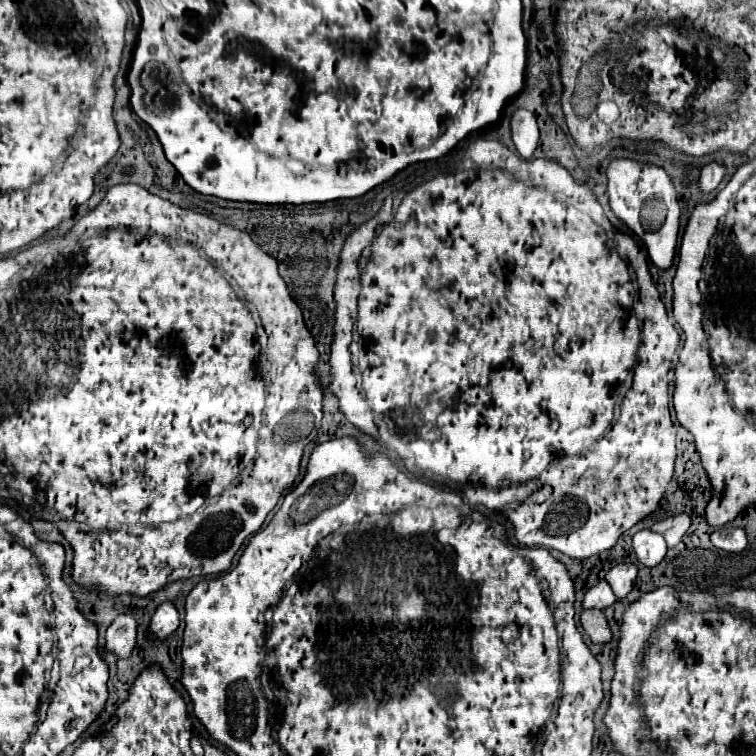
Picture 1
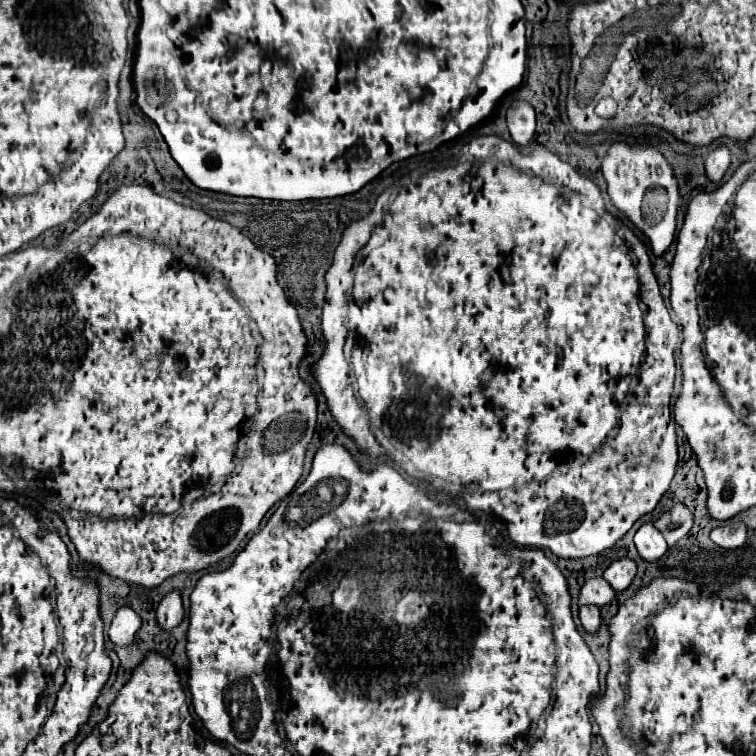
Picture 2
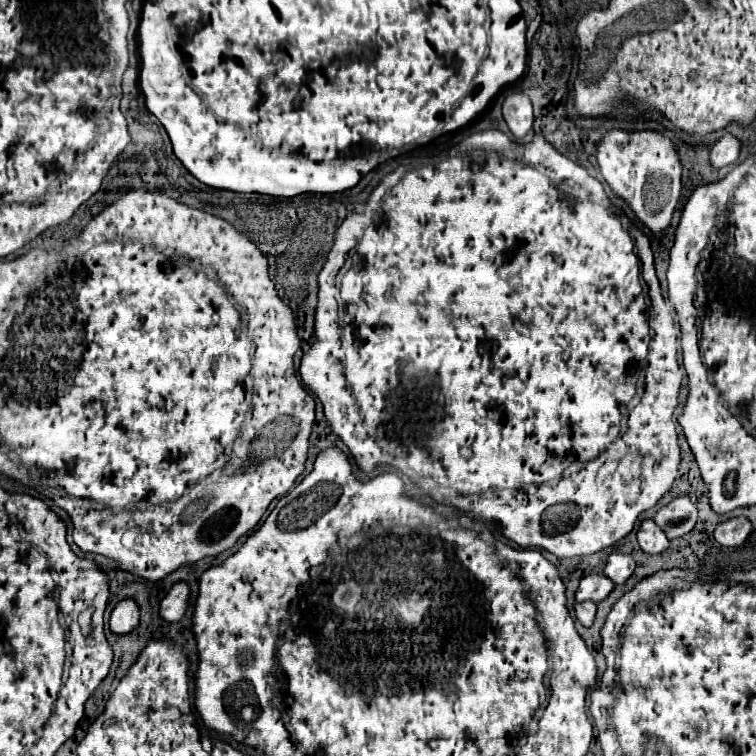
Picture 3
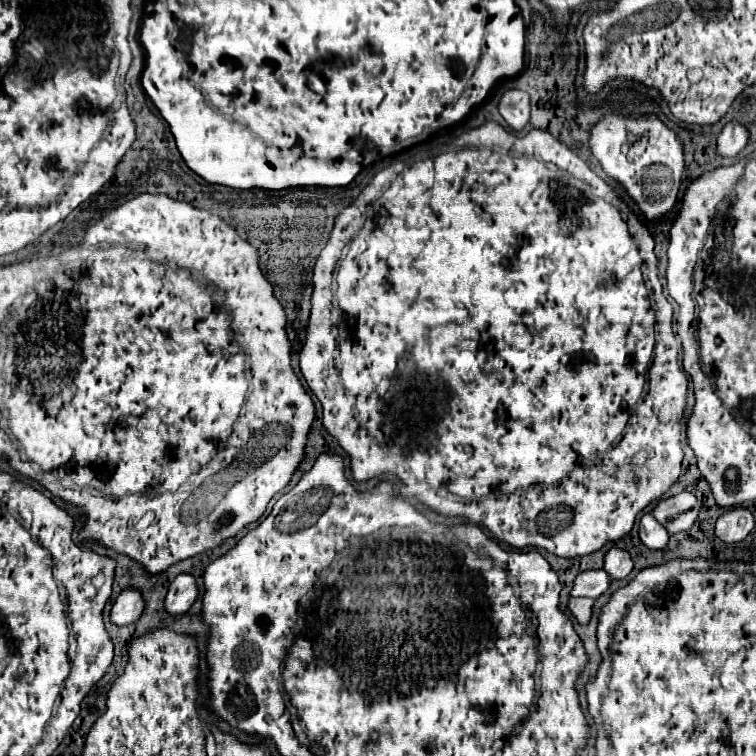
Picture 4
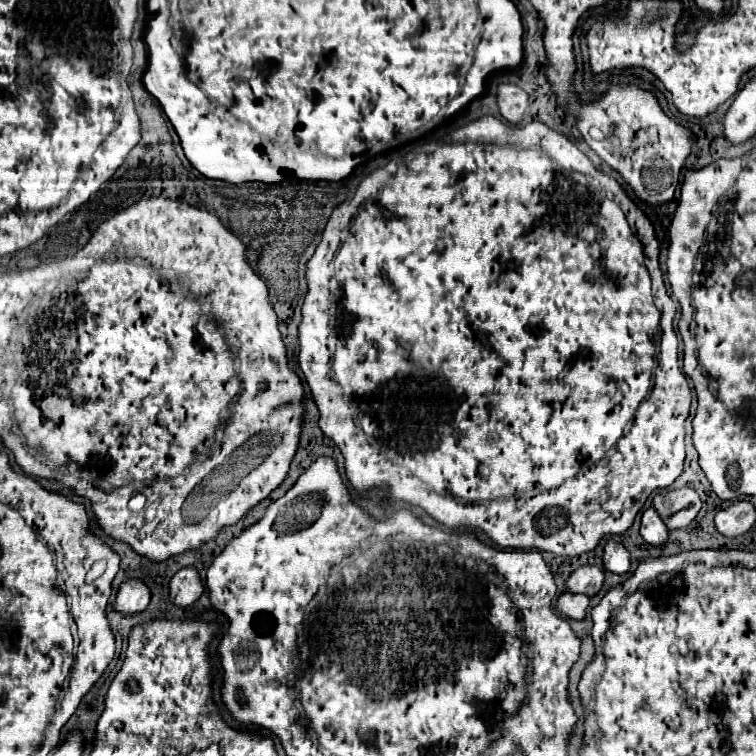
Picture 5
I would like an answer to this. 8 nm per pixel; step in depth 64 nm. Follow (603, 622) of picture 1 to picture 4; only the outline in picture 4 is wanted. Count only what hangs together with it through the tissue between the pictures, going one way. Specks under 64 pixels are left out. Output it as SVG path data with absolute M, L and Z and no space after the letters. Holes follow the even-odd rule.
M570 598L570 602L568 602L570 612L574 614L574 618L580 624L588 624L590 622L592 606L594 606L594 600L588 600L588 598Z

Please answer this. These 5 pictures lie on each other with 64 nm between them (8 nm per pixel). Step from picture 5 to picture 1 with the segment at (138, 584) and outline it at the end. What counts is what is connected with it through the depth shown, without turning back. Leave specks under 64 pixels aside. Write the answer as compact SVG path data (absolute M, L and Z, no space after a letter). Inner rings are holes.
M120 614L106 630L104 648L118 658L128 658L136 644L136 620L130 614Z

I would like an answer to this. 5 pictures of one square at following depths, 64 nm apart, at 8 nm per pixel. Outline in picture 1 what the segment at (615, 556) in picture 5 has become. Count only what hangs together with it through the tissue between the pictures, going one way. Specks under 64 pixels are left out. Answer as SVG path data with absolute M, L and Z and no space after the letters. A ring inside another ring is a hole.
M618 564L606 574L606 582L612 586L616 600L626 600L636 582L636 566L634 564Z

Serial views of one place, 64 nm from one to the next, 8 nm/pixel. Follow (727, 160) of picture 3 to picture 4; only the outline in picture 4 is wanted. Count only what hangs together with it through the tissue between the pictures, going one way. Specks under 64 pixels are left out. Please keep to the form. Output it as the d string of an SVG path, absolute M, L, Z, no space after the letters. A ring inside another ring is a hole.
M730 122L718 136L716 154L722 158L734 158L746 146L746 142L748 142L748 130L738 122Z

